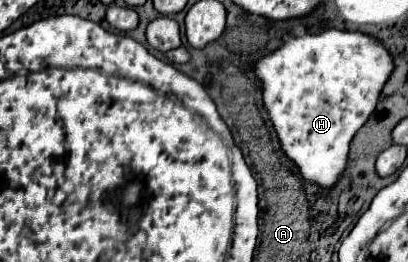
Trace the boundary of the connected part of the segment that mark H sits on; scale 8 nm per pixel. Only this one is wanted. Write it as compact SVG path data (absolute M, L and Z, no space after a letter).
M338 29L286 39L280 49L276 49L272 55L266 55L254 65L256 75L262 79L264 107L268 109L282 149L288 159L298 165L306 181L320 187L334 187L334 183L338 181L338 173L342 173L346 167L350 141L374 111L380 89L386 83L392 67L392 57L384 47L380 47L380 43L376 43L376 39L358 31L350 33Z

